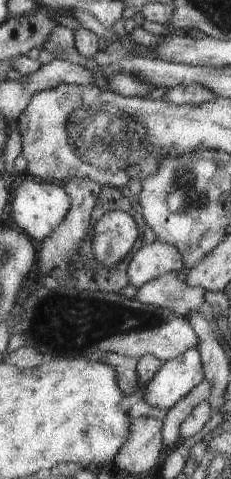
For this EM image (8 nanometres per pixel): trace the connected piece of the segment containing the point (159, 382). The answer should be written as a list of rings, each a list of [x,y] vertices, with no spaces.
[[[192,347],[186,354],[162,365],[145,387],[143,400],[152,407],[171,410],[204,379],[202,352]]]

